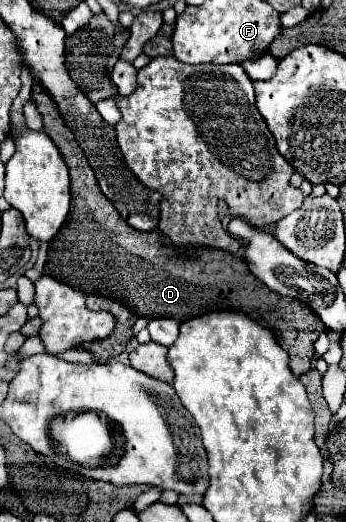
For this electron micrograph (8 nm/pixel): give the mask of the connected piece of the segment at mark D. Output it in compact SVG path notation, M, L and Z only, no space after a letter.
M34 82L32 88L32 100L38 106L38 112L42 114L44 132L52 138L52 142L58 146L68 170L70 170L70 192L72 192L72 208L68 214L68 220L60 228L60 232L50 240L48 248L48 260L44 266L44 274L80 290L82 294L94 294L94 296L108 296L118 302L122 302L126 308L130 308L136 316L144 318L174 318L178 322L186 322L190 318L216 312L216 310L234 310L244 312L260 326L274 332L278 344L288 352L290 356L290 370L296 376L306 374L310 370L312 358L314 358L314 342L324 332L324 324L300 300L280 296L266 288L258 278L254 278L246 266L246 262L230 252L222 252L208 246L176 246L166 236L162 236L158 230L154 232L138 232L132 226L128 226L110 200L100 192L94 172L88 166L88 160L78 146L74 134L70 128L66 128L62 116L58 114L58 108L54 106L52 98L42 90L38 82Z

